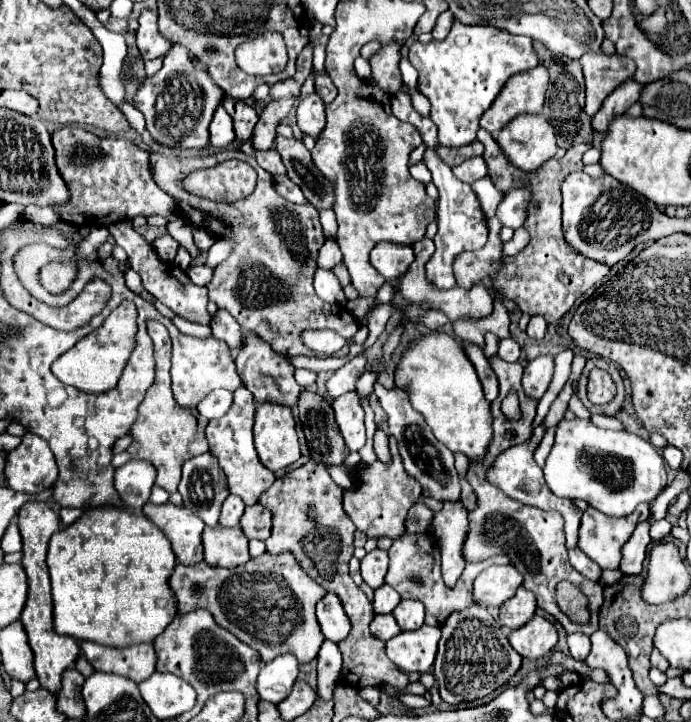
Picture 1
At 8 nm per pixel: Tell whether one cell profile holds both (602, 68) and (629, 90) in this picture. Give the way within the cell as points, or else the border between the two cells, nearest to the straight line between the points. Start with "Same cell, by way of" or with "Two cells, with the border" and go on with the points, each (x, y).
Two cells, with the border (591, 118), (600, 110), (604, 99), (618, 85), (621, 85), (626, 79), (633, 78)

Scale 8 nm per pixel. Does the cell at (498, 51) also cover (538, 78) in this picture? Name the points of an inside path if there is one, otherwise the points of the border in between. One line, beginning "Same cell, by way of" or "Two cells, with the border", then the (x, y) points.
Two cells, with the border (487, 110), (492, 106), (496, 97), (499, 96), (500, 91), (504, 88), (506, 81), (509, 81), (512, 75), (529, 71), (541, 64)

